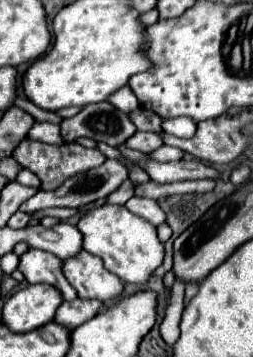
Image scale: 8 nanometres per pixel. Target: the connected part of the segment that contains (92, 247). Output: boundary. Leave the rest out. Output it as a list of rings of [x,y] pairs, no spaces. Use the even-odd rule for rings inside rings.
[[[123,205],[95,207],[79,219],[77,227],[85,237],[83,249],[101,257],[105,267],[125,283],[147,283],[153,271],[163,263],[163,243],[157,237],[157,229]]]

